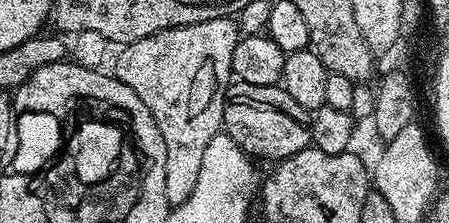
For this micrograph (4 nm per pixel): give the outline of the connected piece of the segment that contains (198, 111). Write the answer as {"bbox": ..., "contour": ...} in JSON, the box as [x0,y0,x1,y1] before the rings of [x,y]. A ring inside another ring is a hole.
{"bbox":[112,16,239,206],"contour":[[[221,16],[220,18],[212,18],[208,22],[196,22],[188,26],[160,30],[148,38],[140,38],[136,42],[127,44],[119,51],[122,53],[119,54],[118,61],[115,62],[114,68],[112,68],[113,75],[117,76],[120,82],[124,82],[124,86],[128,86],[133,90],[136,98],[140,98],[140,102],[144,102],[144,106],[148,106],[152,118],[156,118],[156,126],[160,130],[160,138],[164,138],[164,150],[166,151],[166,161],[164,162],[164,194],[166,195],[166,200],[172,206],[188,202],[188,194],[192,194],[192,190],[196,190],[196,178],[200,174],[200,161],[204,159],[204,149],[208,146],[208,142],[212,142],[212,138],[217,132],[223,131],[222,111],[226,105],[228,89],[232,83],[232,50],[236,50],[236,42],[239,39],[238,25],[231,17]]]}

